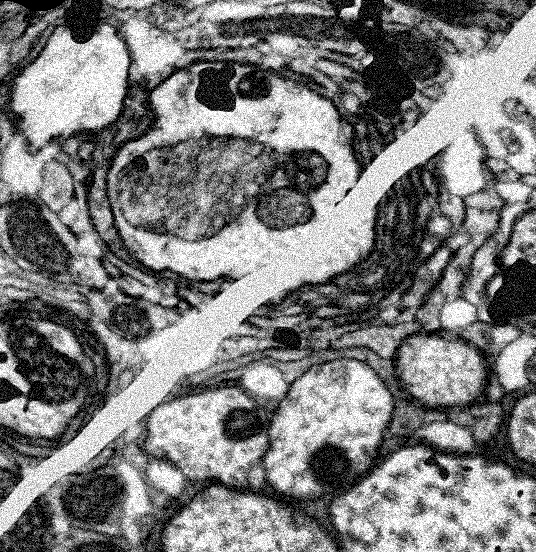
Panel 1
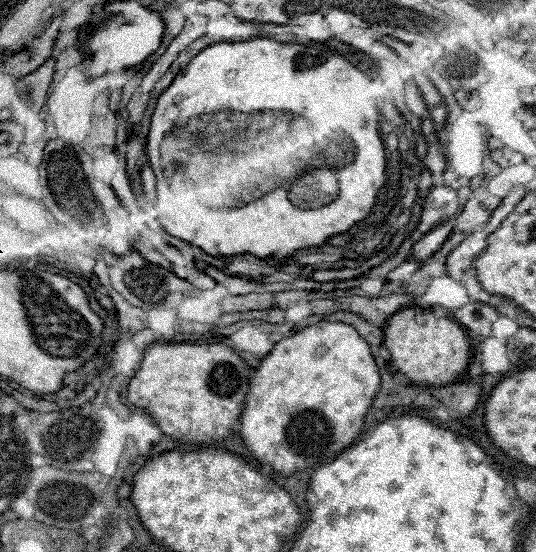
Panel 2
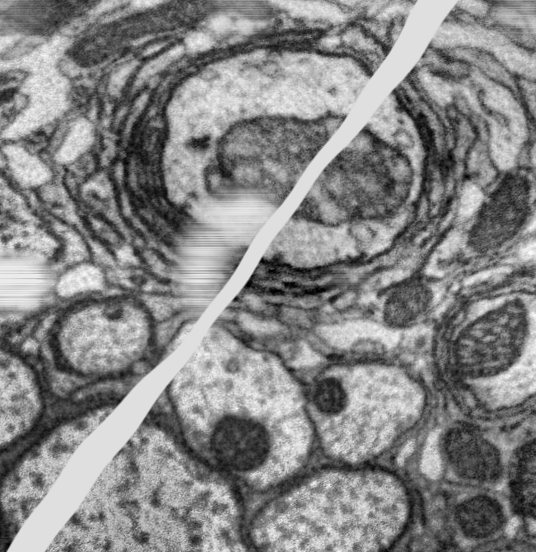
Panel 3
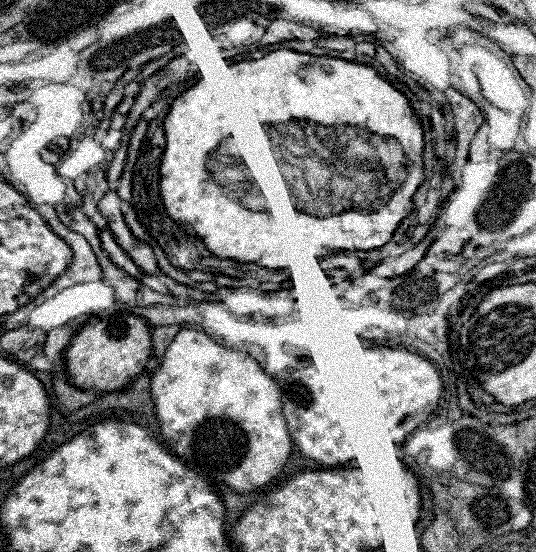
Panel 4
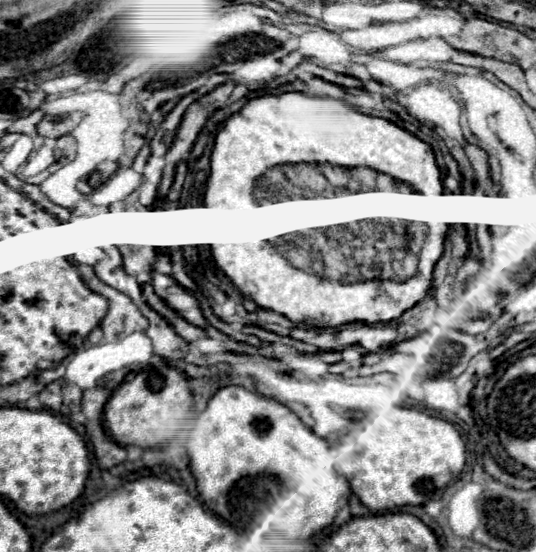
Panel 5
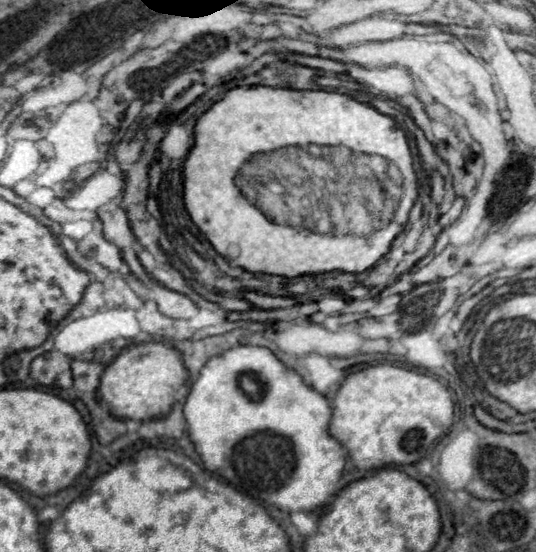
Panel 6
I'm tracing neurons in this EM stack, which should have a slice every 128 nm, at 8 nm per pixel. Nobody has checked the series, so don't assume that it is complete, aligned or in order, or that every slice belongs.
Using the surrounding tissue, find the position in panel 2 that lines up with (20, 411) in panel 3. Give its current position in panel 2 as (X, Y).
(500, 428)

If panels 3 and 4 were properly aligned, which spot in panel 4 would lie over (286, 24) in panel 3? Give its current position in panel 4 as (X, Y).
(305, 25)

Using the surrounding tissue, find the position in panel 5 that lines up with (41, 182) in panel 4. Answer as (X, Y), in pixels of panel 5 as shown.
(72, 210)

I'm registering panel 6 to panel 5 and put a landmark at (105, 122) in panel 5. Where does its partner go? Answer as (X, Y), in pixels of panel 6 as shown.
(74, 121)

